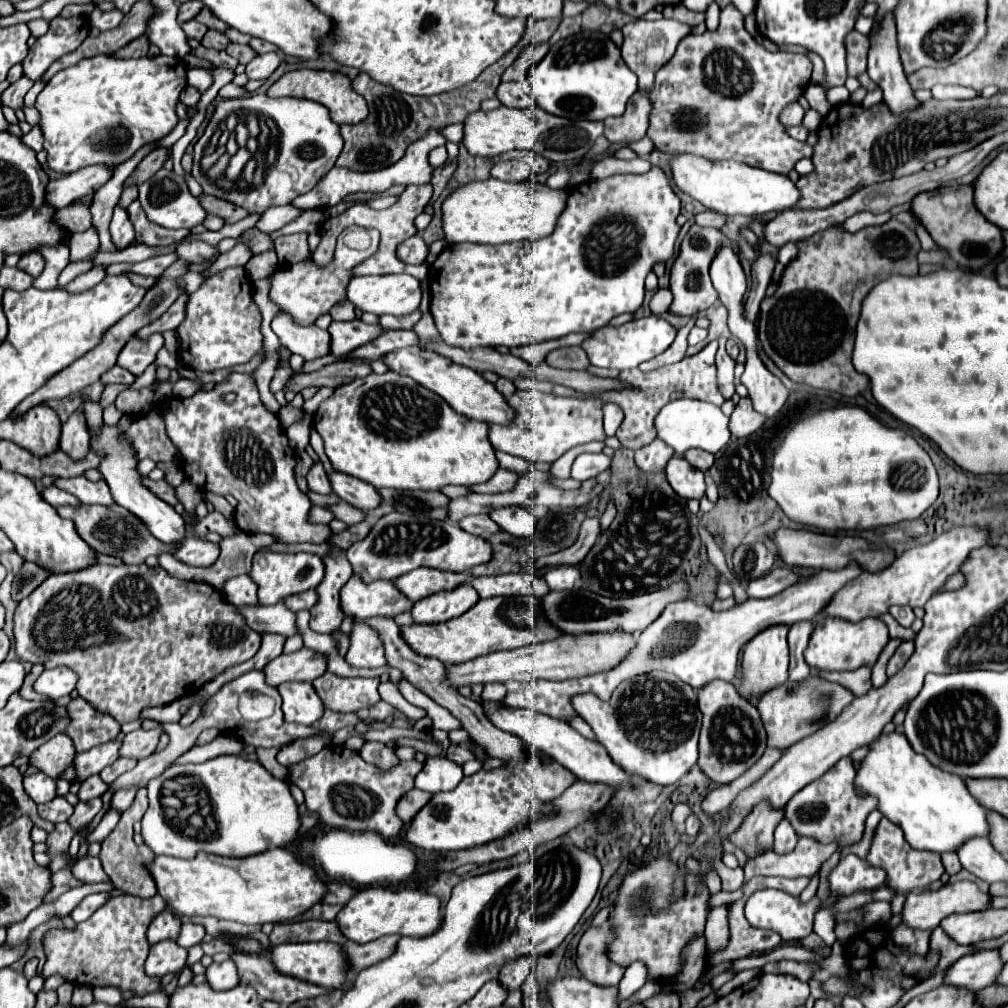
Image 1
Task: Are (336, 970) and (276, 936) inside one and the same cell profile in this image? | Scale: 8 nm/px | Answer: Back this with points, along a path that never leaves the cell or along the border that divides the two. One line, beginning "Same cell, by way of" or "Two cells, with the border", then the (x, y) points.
Two cells, with the border (272, 946), (277, 946), (285, 943), (312, 943), (322, 941), (339, 944), (341, 947)

